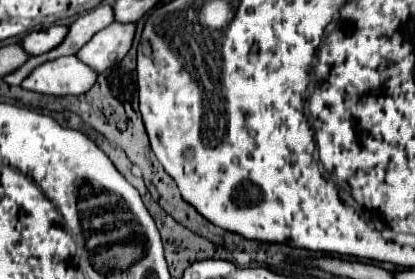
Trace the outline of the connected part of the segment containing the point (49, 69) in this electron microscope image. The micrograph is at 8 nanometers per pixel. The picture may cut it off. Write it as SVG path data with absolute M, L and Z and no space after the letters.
M69 55L35 67L21 87L45 95L81 95L91 89L95 79L97 73L91 67Z

